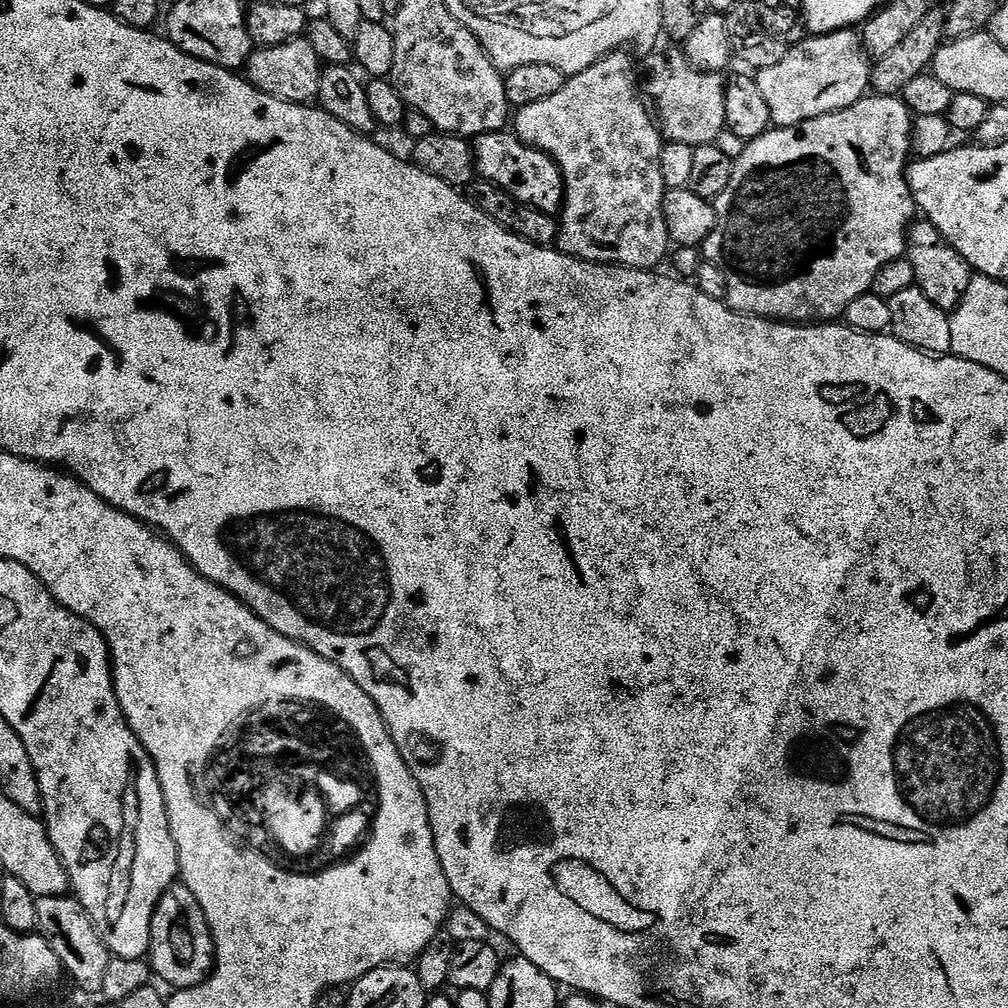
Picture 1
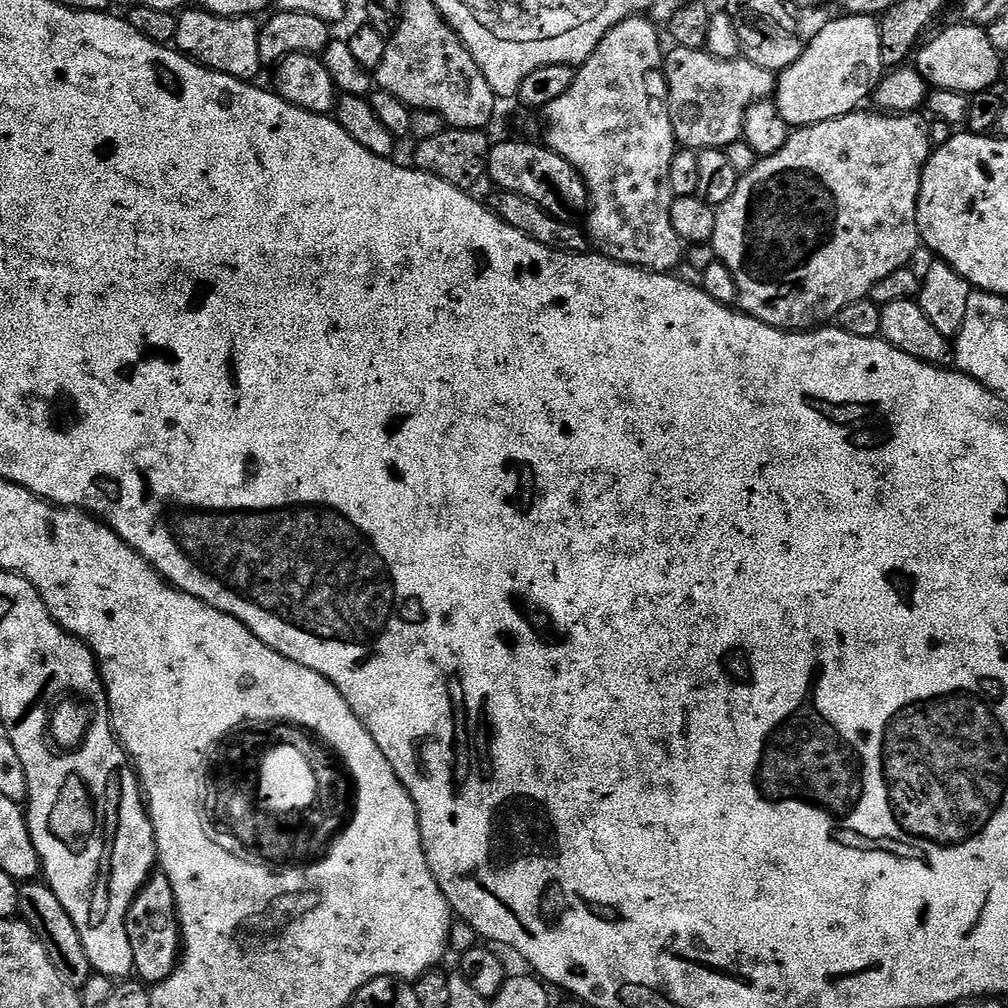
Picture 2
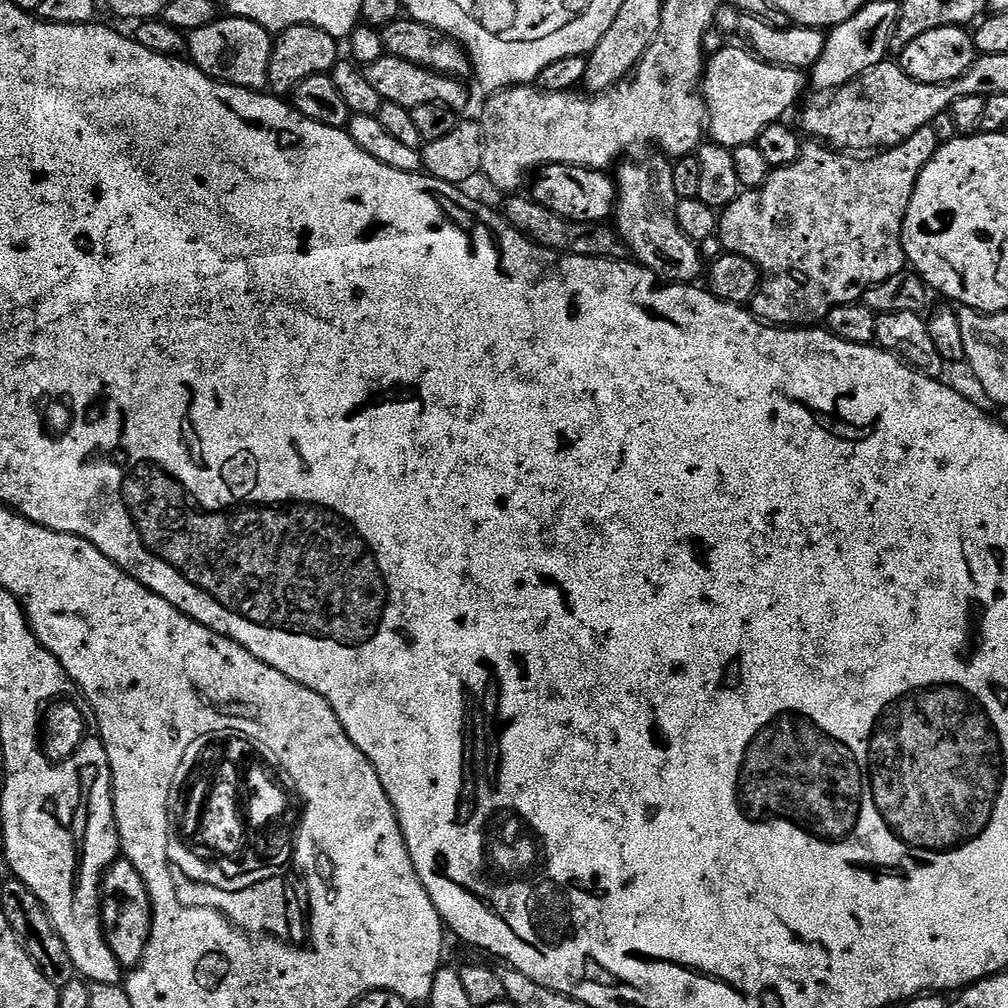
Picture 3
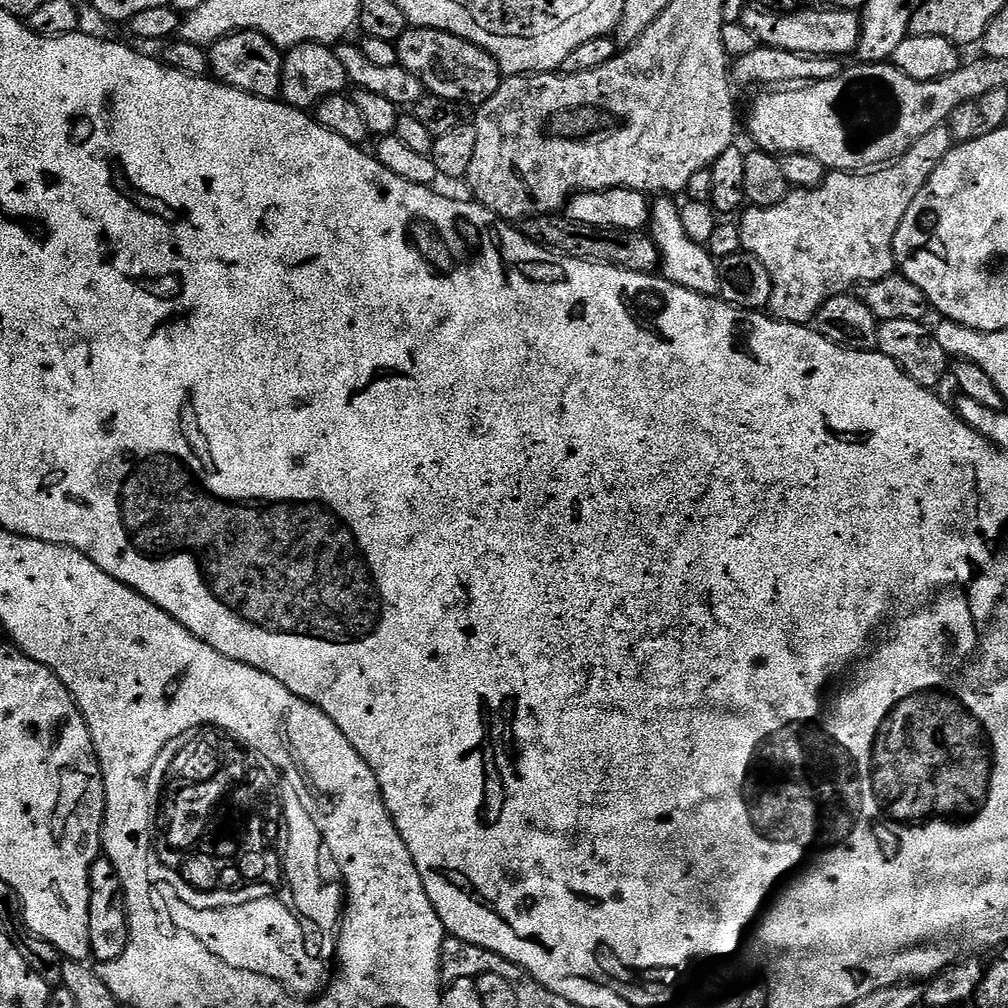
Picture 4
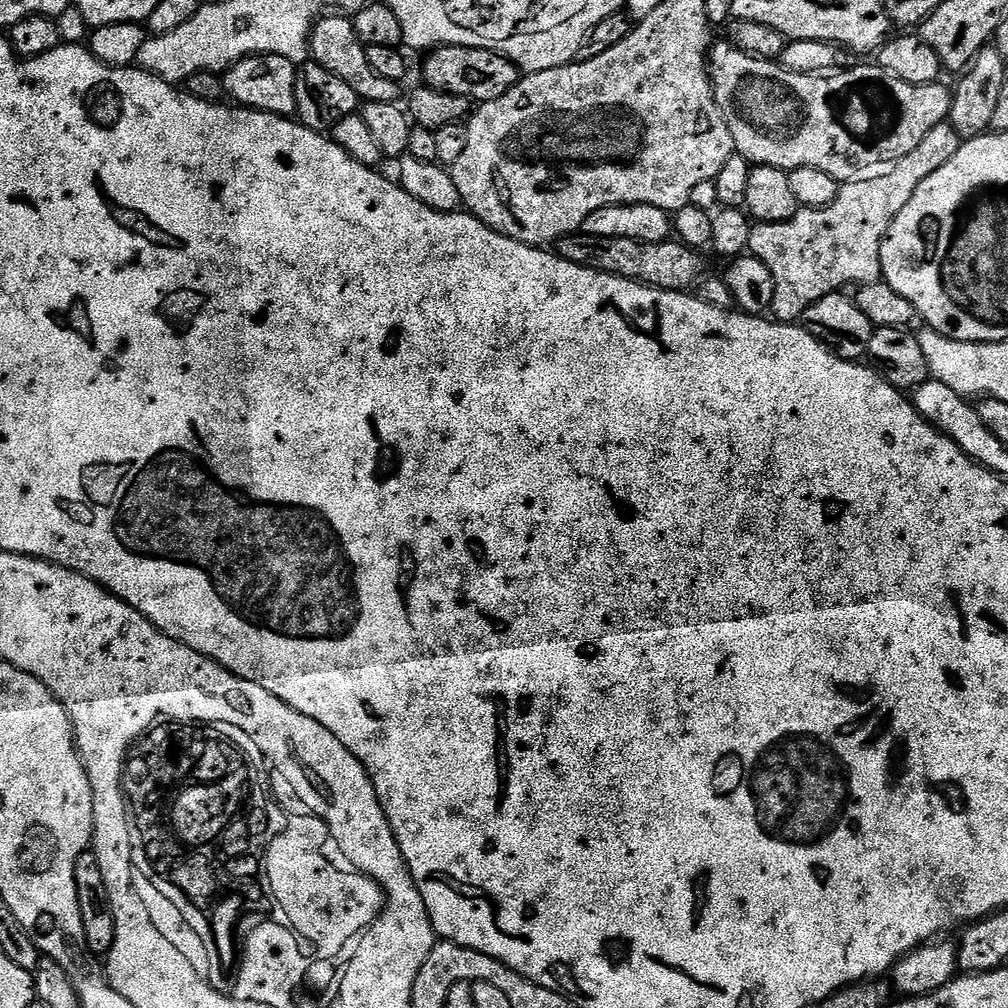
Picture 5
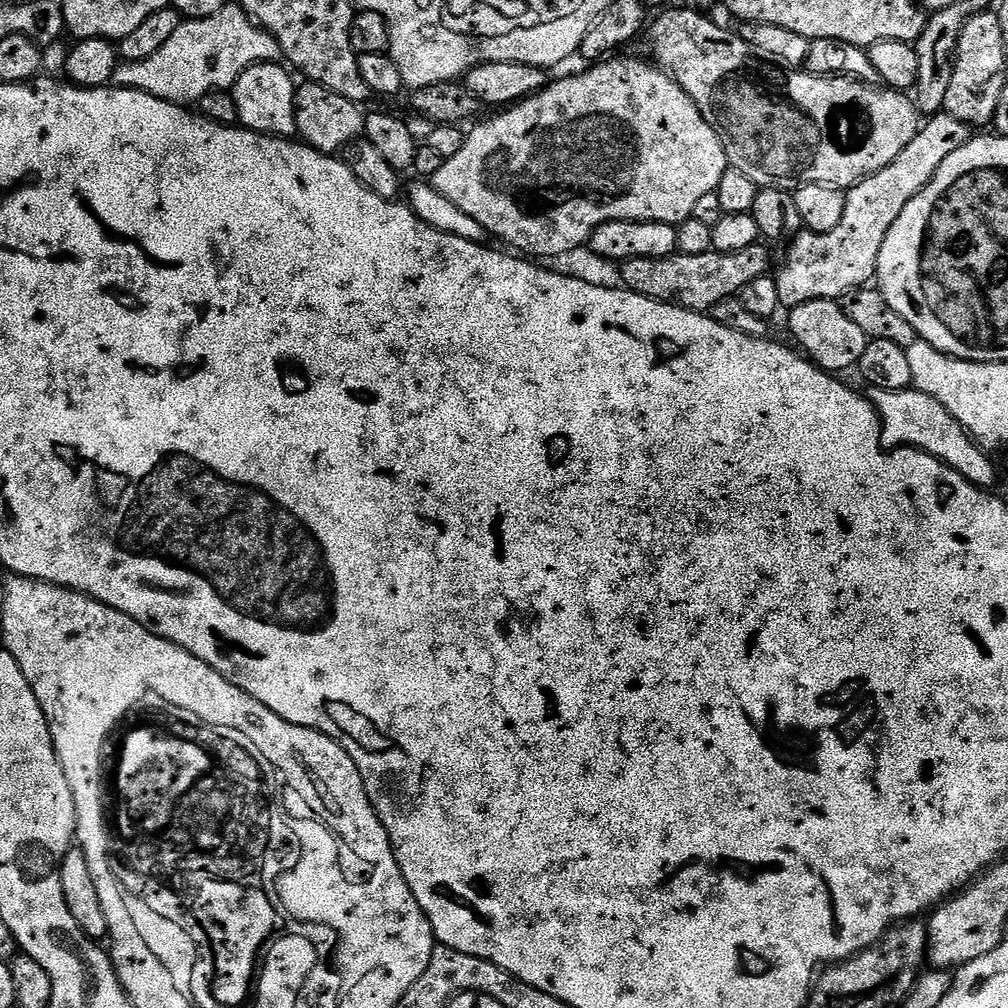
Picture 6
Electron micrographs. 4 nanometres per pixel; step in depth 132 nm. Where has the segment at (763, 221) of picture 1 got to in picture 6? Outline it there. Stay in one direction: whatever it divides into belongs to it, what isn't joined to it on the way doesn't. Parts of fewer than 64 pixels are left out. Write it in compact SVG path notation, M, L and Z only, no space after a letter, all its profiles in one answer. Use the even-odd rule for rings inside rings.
M938 112L934 116L927 117L921 123L918 134L890 166L878 170L876 175L867 176L859 184L853 184L846 192L846 214L842 214L842 222L834 226L829 232L801 231L799 236L792 237L788 248L788 261L781 272L775 273L778 286L778 298L781 309L791 310L802 306L802 302L811 300L835 300L839 301L847 292L854 292L857 288L871 285L876 279L876 267L878 266L878 254L882 250L882 242L886 242L886 234L890 234L890 226L898 222L898 214L906 210L906 202L910 202L923 188L938 174L938 166L954 154L965 142L973 139L974 132L969 124L954 118L949 112Z

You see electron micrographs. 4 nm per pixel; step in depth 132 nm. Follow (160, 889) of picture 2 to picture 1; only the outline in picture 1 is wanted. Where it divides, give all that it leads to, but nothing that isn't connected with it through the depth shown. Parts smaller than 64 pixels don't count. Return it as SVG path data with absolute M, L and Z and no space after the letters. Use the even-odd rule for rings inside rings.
M182 882L168 888L154 910L146 959L155 979L165 980L172 990L198 986L212 972L212 966L216 962L216 947L210 926L206 922L206 914L202 914L202 906L198 906L198 898L194 898L194 894L190 894L190 890Z

